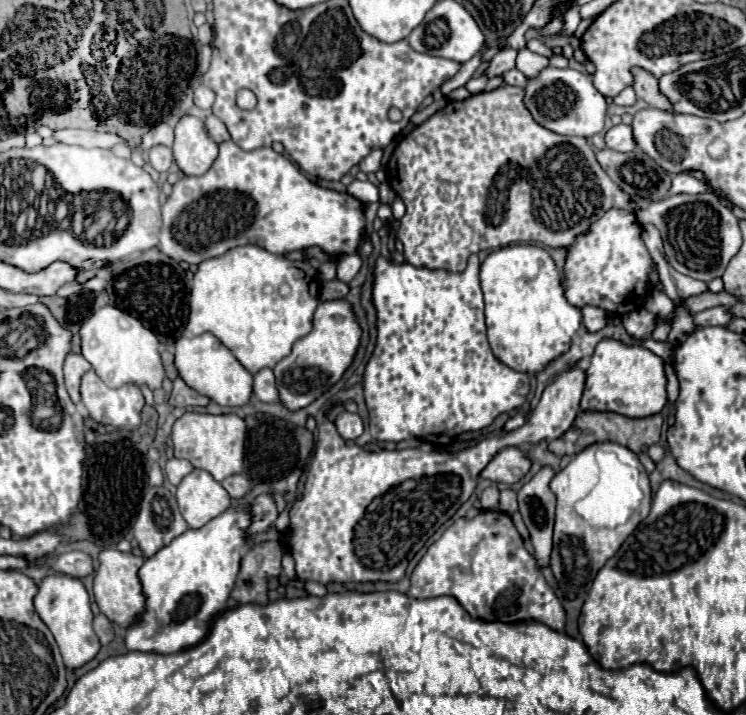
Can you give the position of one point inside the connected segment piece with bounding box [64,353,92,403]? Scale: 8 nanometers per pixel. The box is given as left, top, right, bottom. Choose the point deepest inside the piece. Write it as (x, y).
(75, 366)

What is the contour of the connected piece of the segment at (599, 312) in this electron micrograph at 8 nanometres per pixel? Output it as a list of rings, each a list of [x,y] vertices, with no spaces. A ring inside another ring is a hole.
[[[587,305],[581,311],[583,323],[590,332],[599,331],[608,323],[608,314],[599,307]]]

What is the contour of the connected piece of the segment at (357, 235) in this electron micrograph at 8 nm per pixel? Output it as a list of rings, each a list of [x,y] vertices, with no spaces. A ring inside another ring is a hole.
[[[228,141],[220,145],[220,153],[208,173],[200,177],[184,175],[178,183],[174,183],[170,197],[162,205],[162,229],[160,229],[160,245],[158,249],[172,257],[174,261],[186,261],[190,265],[200,265],[206,259],[220,257],[234,247],[242,247],[248,243],[258,243],[276,255],[286,255],[298,249],[308,249],[310,245],[318,245],[328,253],[346,255],[354,253],[360,245],[362,231],[366,227],[364,205],[348,193],[338,193],[332,189],[324,189],[312,181],[308,181],[296,163],[286,159],[284,155],[272,151],[270,147],[260,147],[254,151],[244,151],[236,143]]]

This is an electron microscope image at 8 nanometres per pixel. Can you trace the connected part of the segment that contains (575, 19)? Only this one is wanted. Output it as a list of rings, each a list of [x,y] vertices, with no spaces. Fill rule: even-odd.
[[[572,3],[572,7],[568,7],[568,15],[564,17],[564,31],[568,31],[568,35],[570,33],[574,33],[576,31],[576,27],[580,25],[580,13],[578,13],[578,5],[574,5]]]

